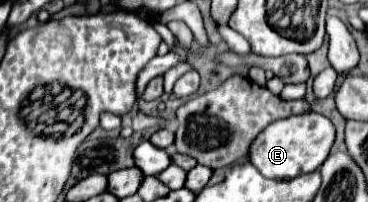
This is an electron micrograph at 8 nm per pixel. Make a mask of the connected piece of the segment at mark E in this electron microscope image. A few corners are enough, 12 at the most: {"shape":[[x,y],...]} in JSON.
{"shape":[[316,112],[276,120],[250,160],[266,178],[318,170],[336,128]]}

